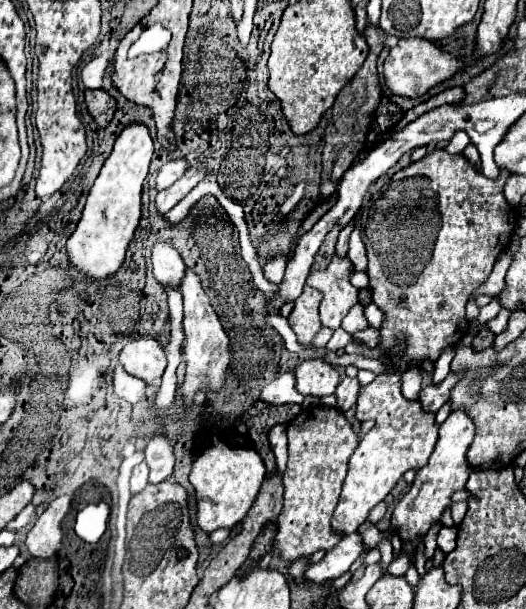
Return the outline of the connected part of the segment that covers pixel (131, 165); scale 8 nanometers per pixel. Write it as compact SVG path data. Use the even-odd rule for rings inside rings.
M130 123L114 143L98 179L94 181L82 217L66 241L68 261L88 281L108 281L126 261L126 249L136 235L142 219L142 185L148 175L154 143L146 125Z

